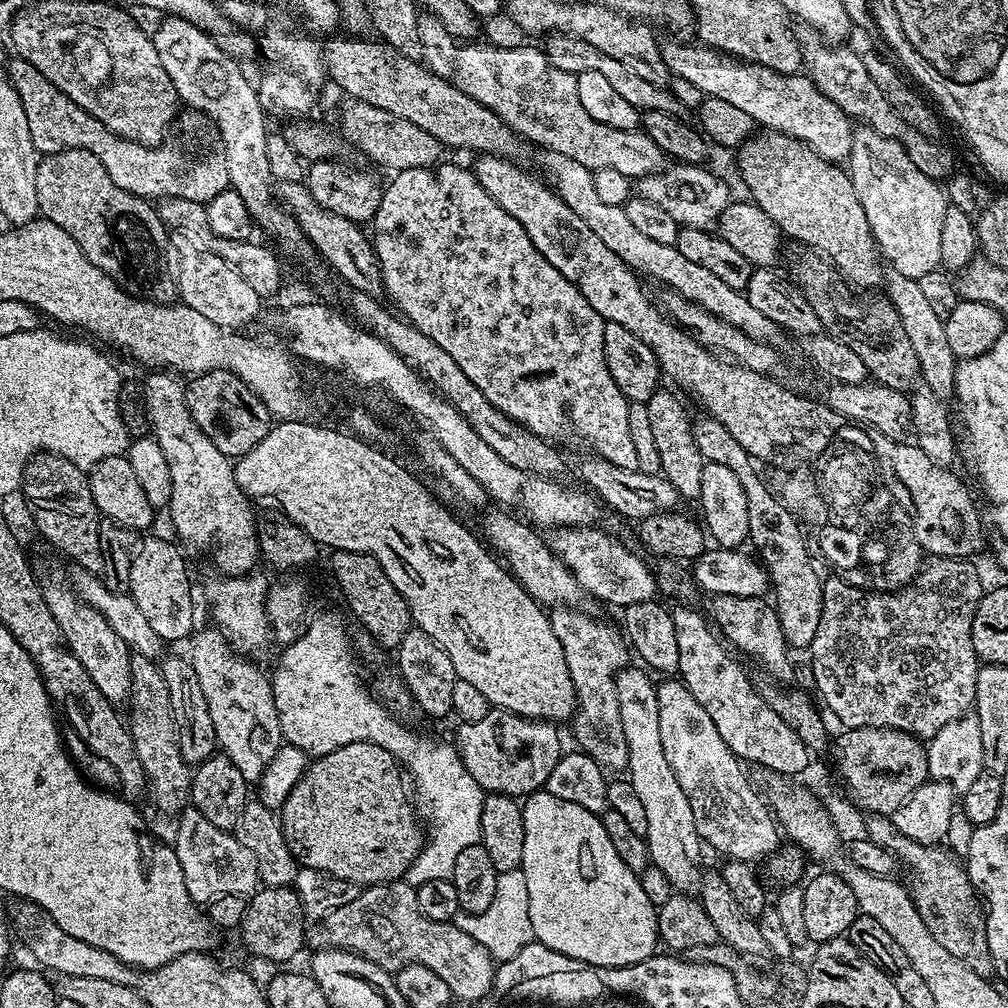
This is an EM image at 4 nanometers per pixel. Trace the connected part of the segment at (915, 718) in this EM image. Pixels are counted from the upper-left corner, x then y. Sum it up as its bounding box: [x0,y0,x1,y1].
[810,556,986,742]

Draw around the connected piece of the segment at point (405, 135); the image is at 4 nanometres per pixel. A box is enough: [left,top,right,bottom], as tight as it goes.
[338,97,444,173]

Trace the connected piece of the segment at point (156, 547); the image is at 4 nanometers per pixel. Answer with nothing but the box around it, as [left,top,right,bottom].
[128,536,193,642]

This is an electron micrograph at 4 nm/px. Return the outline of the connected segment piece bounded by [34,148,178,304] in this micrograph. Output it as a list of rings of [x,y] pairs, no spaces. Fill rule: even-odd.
[[[67,148],[41,155],[36,165],[34,186],[38,190],[39,215],[54,222],[54,226],[62,226],[62,230],[66,230],[66,234],[82,246],[82,254],[86,254],[86,258],[90,258],[90,262],[94,262],[94,266],[98,266],[98,270],[106,273],[113,282],[138,300],[170,304],[177,299],[176,278],[170,263],[170,233],[159,211],[144,197],[130,194],[122,190],[122,186],[117,186],[110,174],[106,174],[106,166],[102,166],[90,150]]]

